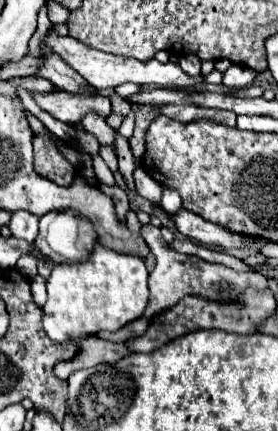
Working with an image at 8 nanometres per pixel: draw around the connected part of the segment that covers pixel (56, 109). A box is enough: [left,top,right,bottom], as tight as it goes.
[30,92,110,126]

